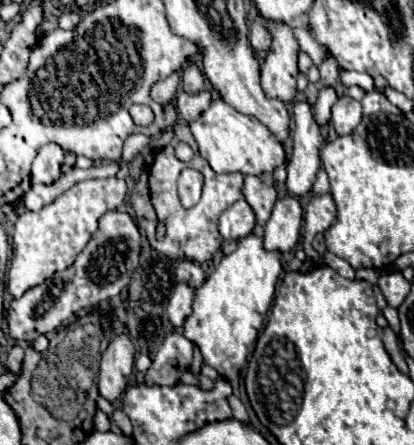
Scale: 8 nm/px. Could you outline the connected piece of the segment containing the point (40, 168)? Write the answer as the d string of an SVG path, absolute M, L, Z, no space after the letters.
M44 144L32 164L32 182L50 184L58 178L64 162L64 150L58 144Z

